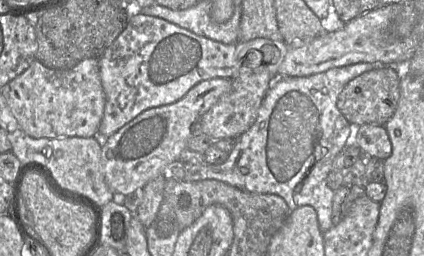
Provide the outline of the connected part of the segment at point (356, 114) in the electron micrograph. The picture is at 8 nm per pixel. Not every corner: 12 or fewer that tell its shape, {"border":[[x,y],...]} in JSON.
{"border":[[401,69],[352,79],[337,106],[351,125],[383,125],[400,96]]}

